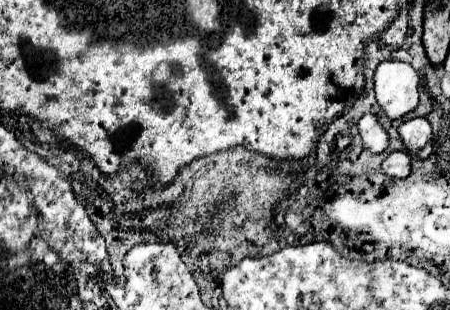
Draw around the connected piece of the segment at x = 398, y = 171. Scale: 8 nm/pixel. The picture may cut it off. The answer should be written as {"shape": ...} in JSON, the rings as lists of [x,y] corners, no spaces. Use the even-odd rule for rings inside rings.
{"shape":[[[406,151],[390,153],[382,163],[382,171],[390,177],[406,177],[410,173],[410,155]]]}

